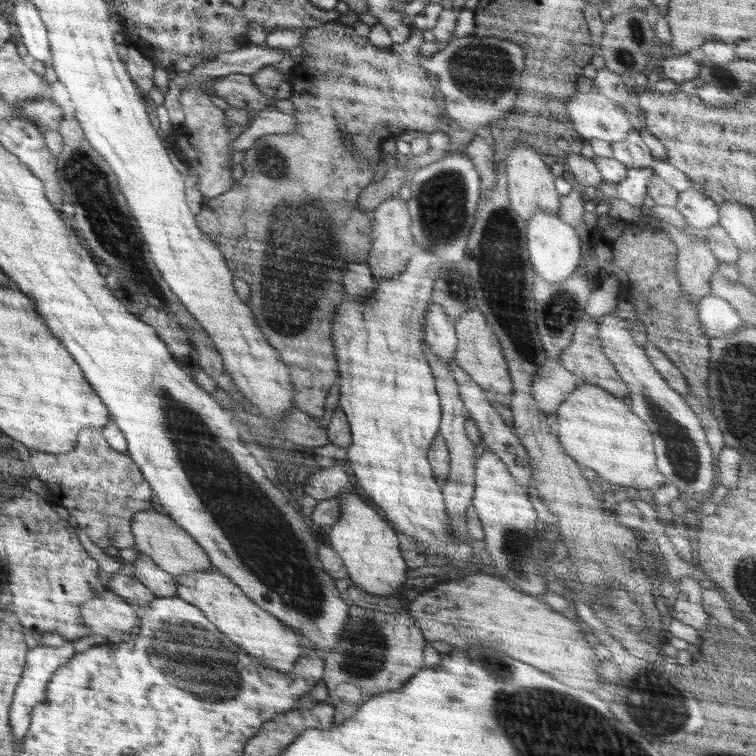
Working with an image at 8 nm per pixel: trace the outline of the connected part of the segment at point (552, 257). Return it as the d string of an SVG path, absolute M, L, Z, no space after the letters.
M535 210L526 222L526 240L529 259L532 263L535 276L540 280L557 285L566 281L566 278L578 268L582 243L578 238L573 224L564 222L558 215Z

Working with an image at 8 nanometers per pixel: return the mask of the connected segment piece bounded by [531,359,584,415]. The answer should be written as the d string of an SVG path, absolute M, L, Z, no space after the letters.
M546 360L546 362L538 368L531 382L531 395L537 402L541 411L545 414L552 414L557 412L560 403L564 402L578 385L584 383L580 377L573 372L566 370L558 361Z

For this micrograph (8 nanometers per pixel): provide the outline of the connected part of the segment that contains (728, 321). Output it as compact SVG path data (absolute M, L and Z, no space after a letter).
M708 293L697 303L698 320L703 328L703 333L710 339L728 335L744 326L742 316L736 312L727 300Z

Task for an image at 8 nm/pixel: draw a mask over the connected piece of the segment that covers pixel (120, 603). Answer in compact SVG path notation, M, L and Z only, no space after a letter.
M105 590L104 593L87 600L81 604L80 619L82 623L89 628L91 634L101 634L102 636L110 636L116 632L124 633L130 631L134 626L140 626L136 614L135 606L126 602L121 596L112 593L110 590Z

